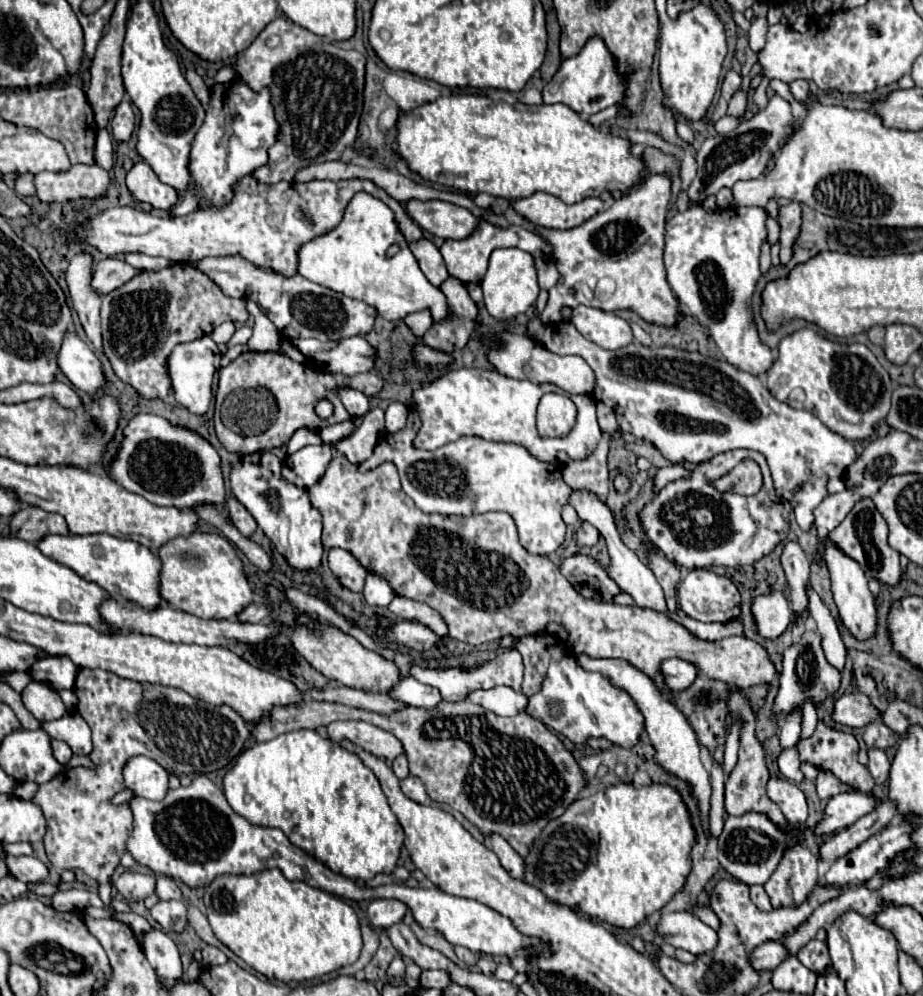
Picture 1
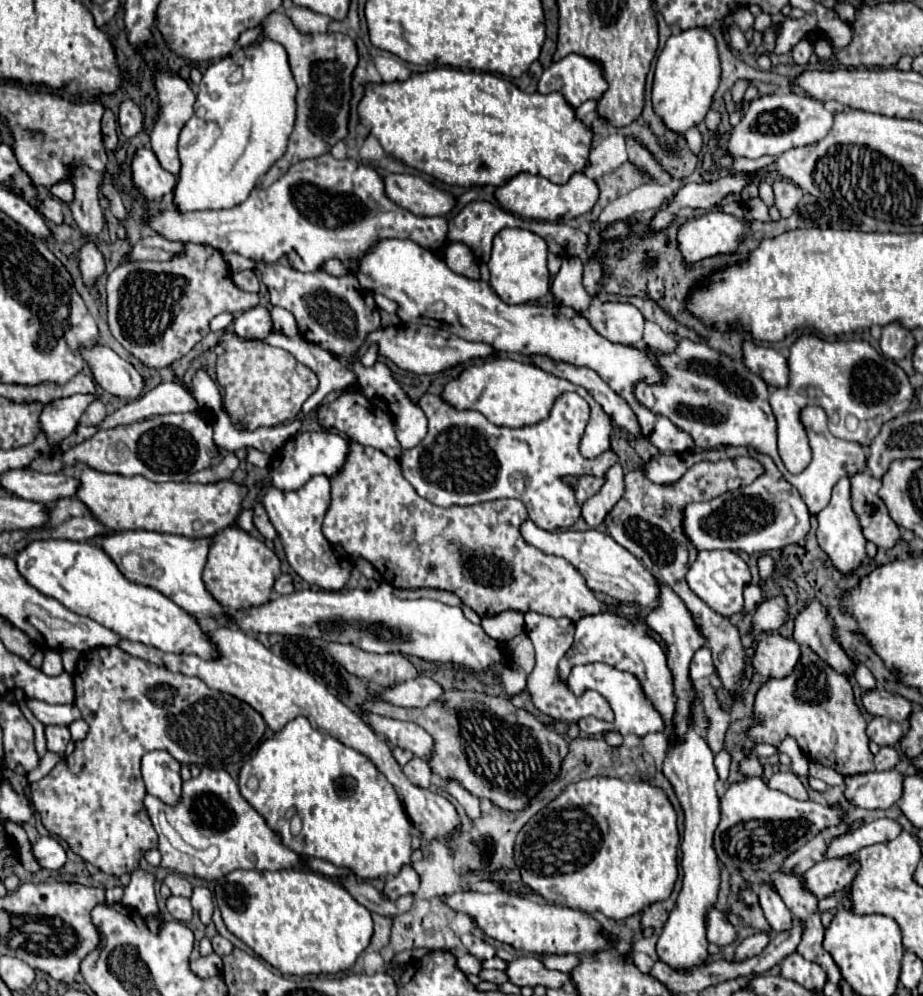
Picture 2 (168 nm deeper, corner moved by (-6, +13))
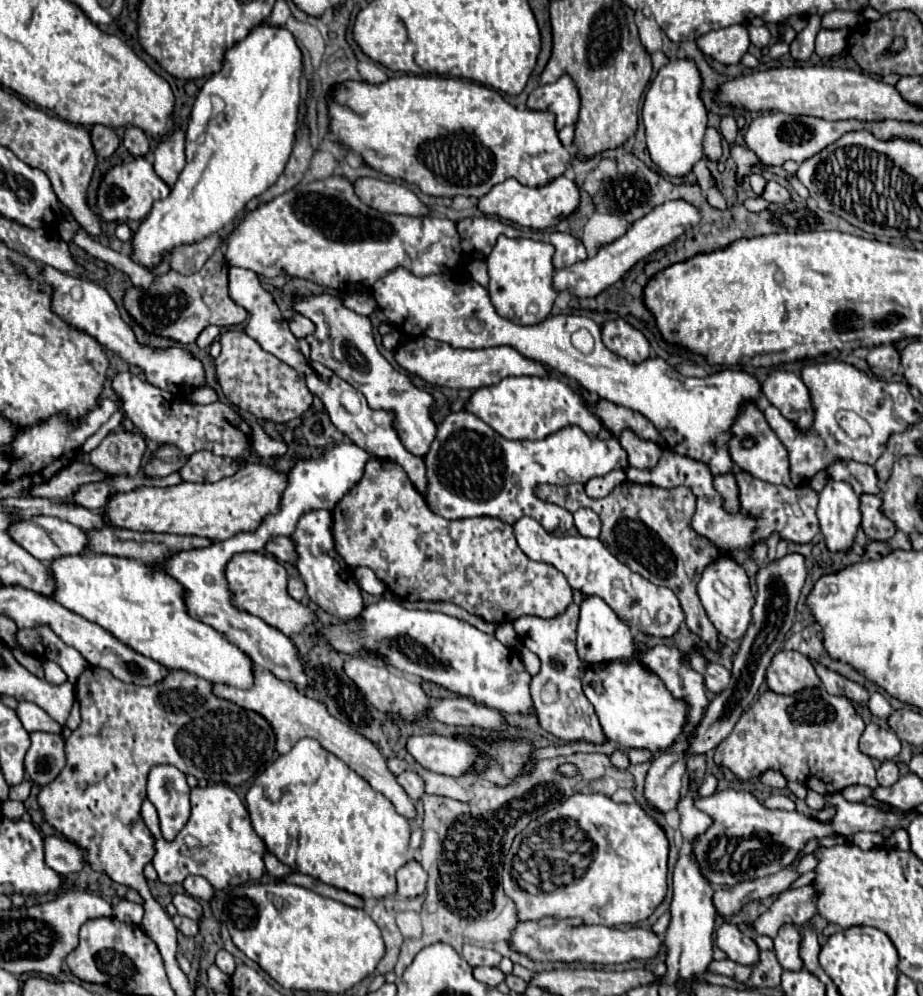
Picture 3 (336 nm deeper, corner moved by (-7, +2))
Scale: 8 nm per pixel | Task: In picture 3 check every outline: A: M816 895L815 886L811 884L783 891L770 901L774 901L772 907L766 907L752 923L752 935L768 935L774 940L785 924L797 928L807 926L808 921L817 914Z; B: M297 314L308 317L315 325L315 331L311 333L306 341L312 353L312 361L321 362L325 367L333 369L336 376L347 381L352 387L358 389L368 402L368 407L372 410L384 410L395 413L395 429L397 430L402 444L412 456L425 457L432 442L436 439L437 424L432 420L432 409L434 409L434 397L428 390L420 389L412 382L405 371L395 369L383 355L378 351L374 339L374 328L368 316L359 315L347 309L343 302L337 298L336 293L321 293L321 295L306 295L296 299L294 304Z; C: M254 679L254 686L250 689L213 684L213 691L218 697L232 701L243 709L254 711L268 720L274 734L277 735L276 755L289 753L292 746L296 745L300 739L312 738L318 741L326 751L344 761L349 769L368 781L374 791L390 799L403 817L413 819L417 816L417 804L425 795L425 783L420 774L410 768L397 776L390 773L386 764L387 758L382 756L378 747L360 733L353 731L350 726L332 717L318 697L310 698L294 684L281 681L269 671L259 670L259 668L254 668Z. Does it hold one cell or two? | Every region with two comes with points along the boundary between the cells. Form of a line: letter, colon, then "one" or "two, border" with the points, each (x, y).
A: one
B: one
C: two, border (396, 776), (395, 780), (405, 793), (417, 803)

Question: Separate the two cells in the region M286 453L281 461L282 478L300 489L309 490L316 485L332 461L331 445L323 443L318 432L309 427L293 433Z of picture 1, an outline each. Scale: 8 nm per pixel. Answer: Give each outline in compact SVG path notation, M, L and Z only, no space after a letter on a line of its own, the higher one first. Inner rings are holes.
M301 427L293 433L291 440L287 443L286 453L295 453L296 451L299 451L299 449L303 449L303 447L308 447L308 445L320 444L323 444L323 440L321 440L321 436L318 435L318 432L309 429L309 427Z
M308 445L295 453L287 454L281 461L281 475L286 482L309 490L325 475L331 457L331 445Z

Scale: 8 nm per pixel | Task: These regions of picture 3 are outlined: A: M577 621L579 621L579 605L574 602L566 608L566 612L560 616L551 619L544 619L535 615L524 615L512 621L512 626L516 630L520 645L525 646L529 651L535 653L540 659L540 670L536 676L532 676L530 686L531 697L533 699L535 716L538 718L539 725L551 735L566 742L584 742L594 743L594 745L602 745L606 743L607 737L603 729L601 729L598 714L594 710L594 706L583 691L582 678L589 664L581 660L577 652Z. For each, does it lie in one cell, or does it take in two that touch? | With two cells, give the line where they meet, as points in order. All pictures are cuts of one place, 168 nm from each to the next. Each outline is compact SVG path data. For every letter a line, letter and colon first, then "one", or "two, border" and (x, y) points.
A: one

